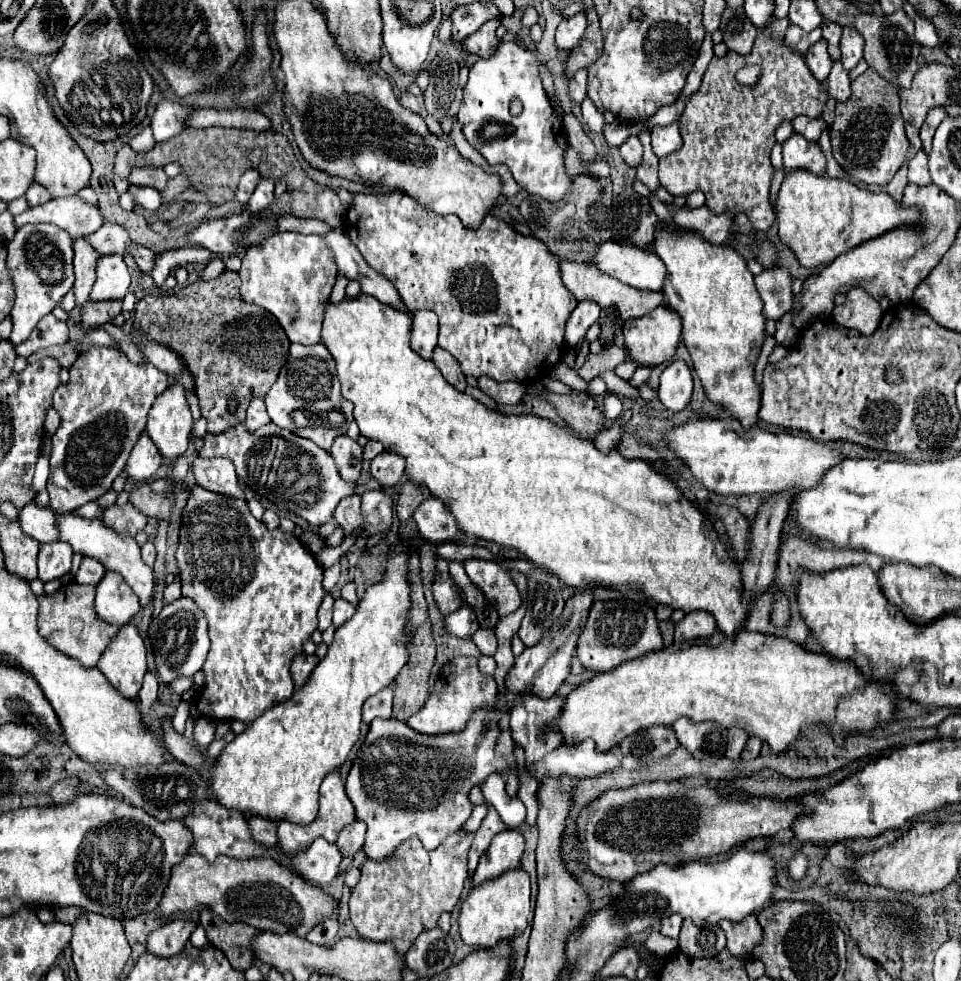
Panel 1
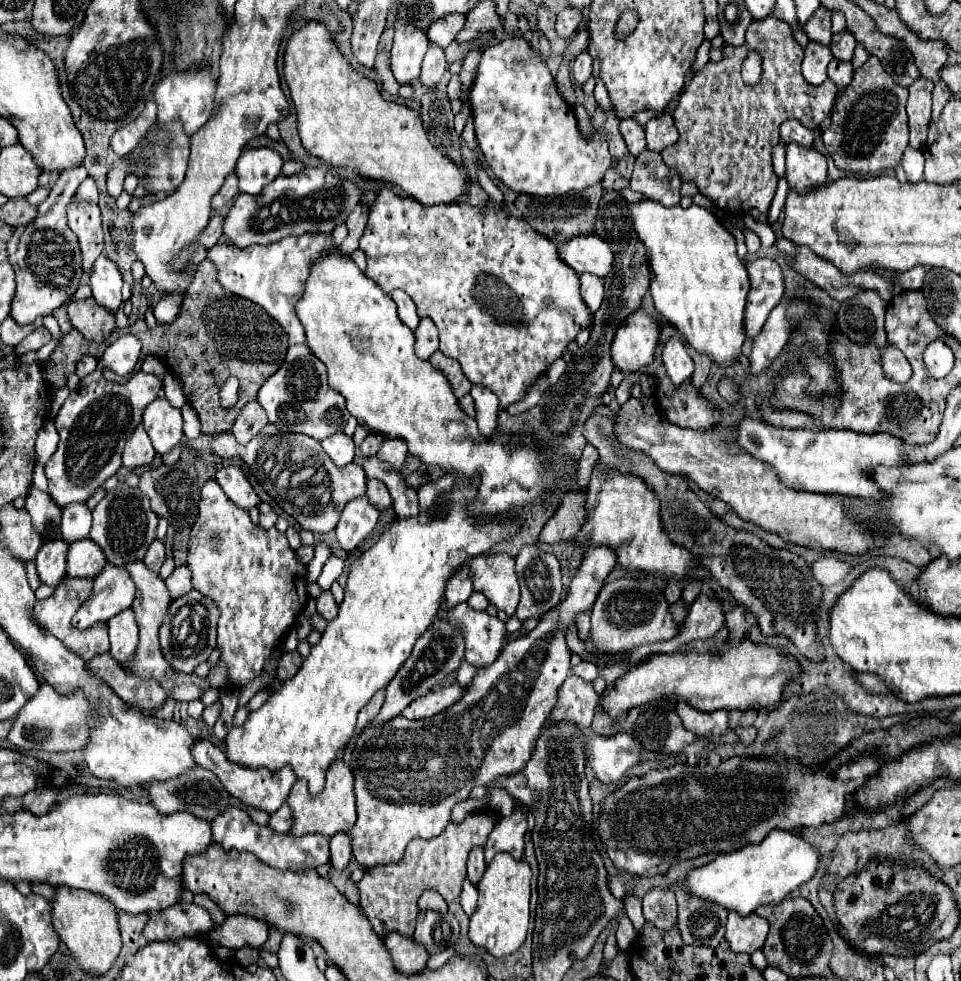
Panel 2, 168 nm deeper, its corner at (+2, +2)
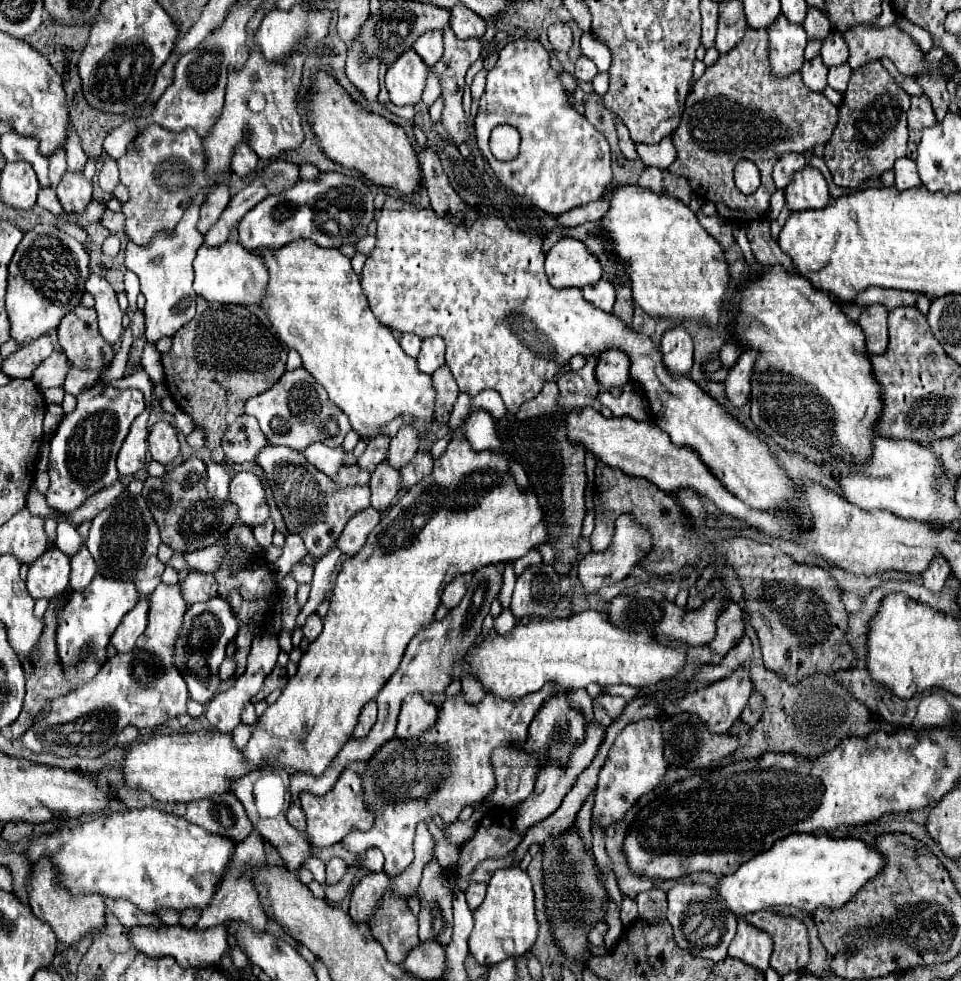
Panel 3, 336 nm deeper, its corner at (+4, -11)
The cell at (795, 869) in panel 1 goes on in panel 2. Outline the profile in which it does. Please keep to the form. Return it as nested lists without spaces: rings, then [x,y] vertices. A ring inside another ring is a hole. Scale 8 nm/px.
[[[776,830],[776,832],[770,832],[760,844],[748,844],[748,848],[740,848],[730,854],[720,854],[714,862],[710,862],[702,868],[694,868],[692,872],[688,872],[684,886],[688,886],[690,892],[696,892],[704,900],[712,900],[716,904],[722,904],[728,910],[740,912],[740,916],[748,916],[758,906],[778,904],[780,900],[784,900],[792,890],[796,890],[798,886],[808,882],[816,874],[816,868],[818,868],[818,848],[816,846],[812,846],[808,840],[804,840],[798,832]]]

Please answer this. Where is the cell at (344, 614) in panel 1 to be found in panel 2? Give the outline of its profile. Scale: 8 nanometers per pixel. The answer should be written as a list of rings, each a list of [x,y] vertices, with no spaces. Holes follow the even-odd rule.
[[[322,592],[318,598],[316,598],[316,612],[324,618],[324,620],[332,620],[336,618],[336,612],[338,612],[338,606],[332,598],[330,592]]]

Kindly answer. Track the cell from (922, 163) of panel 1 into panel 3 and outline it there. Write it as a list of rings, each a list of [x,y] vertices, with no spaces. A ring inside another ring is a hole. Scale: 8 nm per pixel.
[[[908,157],[898,159],[896,165],[894,165],[894,173],[896,173],[896,189],[900,189],[900,191],[922,185],[922,181],[918,177],[918,171],[916,171],[916,161],[914,159],[908,159]]]

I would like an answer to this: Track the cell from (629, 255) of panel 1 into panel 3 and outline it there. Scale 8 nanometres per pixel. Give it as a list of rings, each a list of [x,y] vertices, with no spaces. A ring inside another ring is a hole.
[[[562,237],[546,253],[546,275],[558,289],[584,287],[602,279],[602,267],[582,241]]]

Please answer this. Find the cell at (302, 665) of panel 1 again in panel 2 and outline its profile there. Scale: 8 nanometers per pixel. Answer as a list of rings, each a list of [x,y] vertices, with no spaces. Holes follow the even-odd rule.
[[[284,652],[278,660],[278,668],[276,668],[276,678],[278,680],[290,680],[294,676],[294,672],[300,670],[302,658],[298,652]]]

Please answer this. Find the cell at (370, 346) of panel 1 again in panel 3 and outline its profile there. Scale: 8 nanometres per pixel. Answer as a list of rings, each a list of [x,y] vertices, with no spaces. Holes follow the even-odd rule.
[[[306,239],[292,241],[276,251],[262,249],[258,253],[264,257],[270,273],[268,295],[262,309],[284,343],[300,353],[302,365],[326,389],[330,401],[348,415],[352,429],[362,439],[378,435],[394,437],[402,425],[414,427],[420,437],[430,435],[436,401],[432,377],[418,371],[416,359],[408,357],[392,331],[370,313],[368,301],[360,289],[360,279],[350,267],[350,259],[338,249],[322,249]]]

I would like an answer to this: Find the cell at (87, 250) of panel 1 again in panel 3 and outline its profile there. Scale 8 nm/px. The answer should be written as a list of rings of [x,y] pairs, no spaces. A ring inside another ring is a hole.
[[[66,173],[56,189],[58,201],[66,213],[84,213],[92,201],[92,183],[82,173]]]

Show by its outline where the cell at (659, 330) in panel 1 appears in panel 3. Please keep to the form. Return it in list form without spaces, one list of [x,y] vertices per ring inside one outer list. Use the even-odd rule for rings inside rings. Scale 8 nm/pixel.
[[[608,349],[600,355],[596,379],[602,387],[622,387],[630,381],[630,359],[620,349]]]

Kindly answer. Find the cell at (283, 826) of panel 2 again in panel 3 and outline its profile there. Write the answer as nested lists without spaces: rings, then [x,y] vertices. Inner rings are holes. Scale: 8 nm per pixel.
[[[290,805],[288,809],[288,823],[298,829],[298,831],[304,831],[306,829],[306,819],[304,819],[304,813],[298,805]]]

